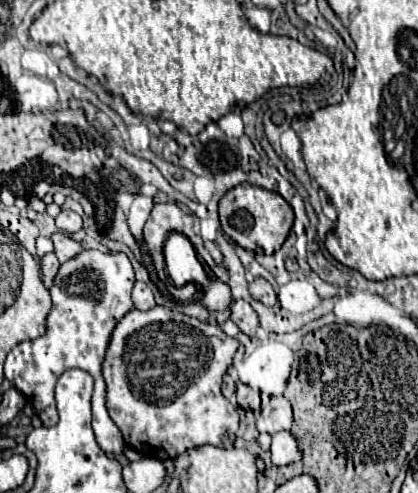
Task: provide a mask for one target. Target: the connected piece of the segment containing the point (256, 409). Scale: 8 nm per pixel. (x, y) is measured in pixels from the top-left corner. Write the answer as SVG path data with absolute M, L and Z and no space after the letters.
M236 383L236 400L244 411L252 411L254 417L258 417L261 412L261 399L258 391L244 383Z

